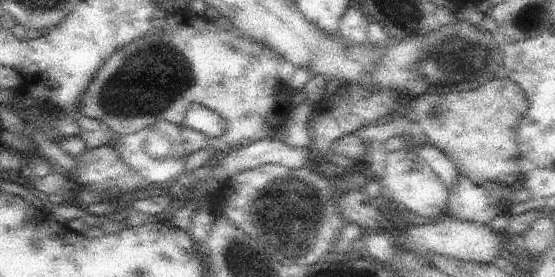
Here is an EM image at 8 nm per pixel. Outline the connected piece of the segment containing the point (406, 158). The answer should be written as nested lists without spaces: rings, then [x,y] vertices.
[[[404,148],[394,153],[388,153],[386,157],[386,177],[384,185],[390,191],[388,203],[400,208],[407,208],[412,213],[424,217],[424,219],[436,219],[441,213],[446,213],[449,206],[449,189],[443,181],[434,173],[431,165],[420,159],[412,150]]]

